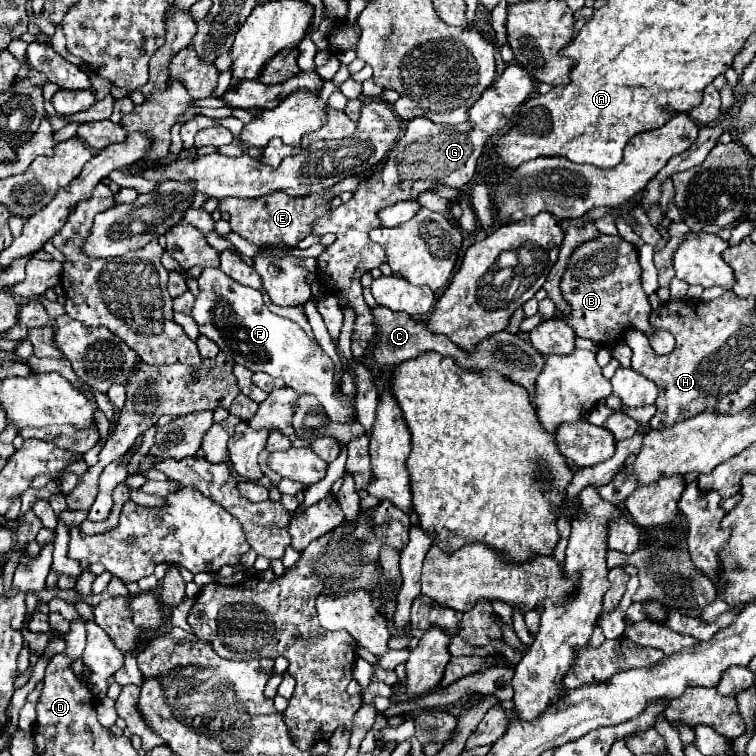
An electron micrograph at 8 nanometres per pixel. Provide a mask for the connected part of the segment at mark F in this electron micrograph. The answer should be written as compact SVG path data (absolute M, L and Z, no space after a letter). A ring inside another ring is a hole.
M204 268L198 278L198 286L200 292L192 308L192 318L196 320L200 334L216 342L216 346L232 356L236 364L242 364L252 372L280 376L284 378L286 386L300 394L314 394L320 404L324 404L330 420L342 424L352 422L354 414L350 402L344 402L342 394L334 394L336 384L332 360L306 336L306 332L296 322L270 312L270 308L264 304L262 290L230 280L230 276L220 272L220 268Z

